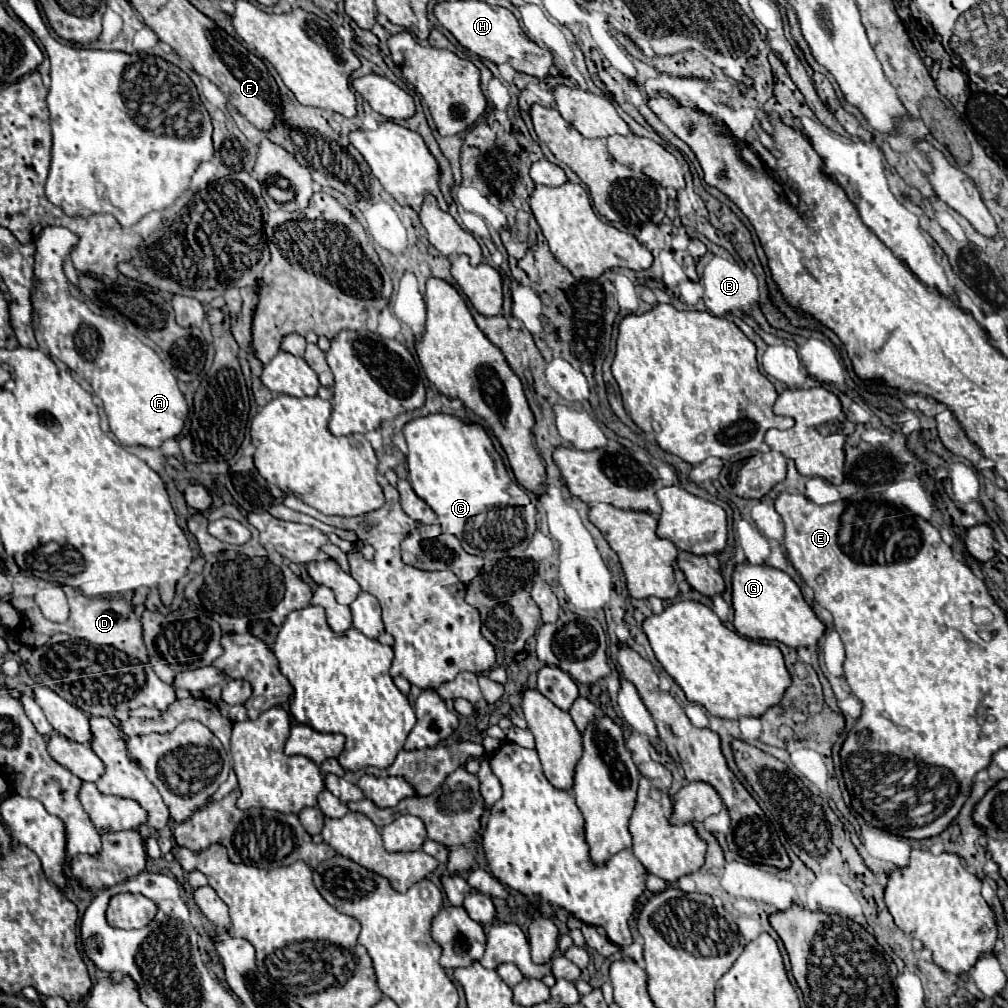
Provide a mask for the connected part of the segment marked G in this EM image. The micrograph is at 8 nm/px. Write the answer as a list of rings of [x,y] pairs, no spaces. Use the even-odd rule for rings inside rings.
[[[740,564],[732,576],[732,608],[734,628],[750,640],[782,642],[788,648],[814,648],[824,636],[826,626],[816,618],[814,610],[802,598],[796,582],[782,570],[770,566]]]

